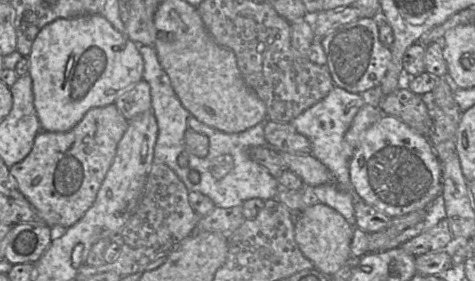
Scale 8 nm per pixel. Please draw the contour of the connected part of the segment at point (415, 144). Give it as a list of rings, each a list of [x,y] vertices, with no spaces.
[[[383,114],[362,134],[349,162],[349,174],[356,198],[365,201],[391,218],[426,210],[442,192],[441,163],[429,139],[399,119],[386,114]]]

